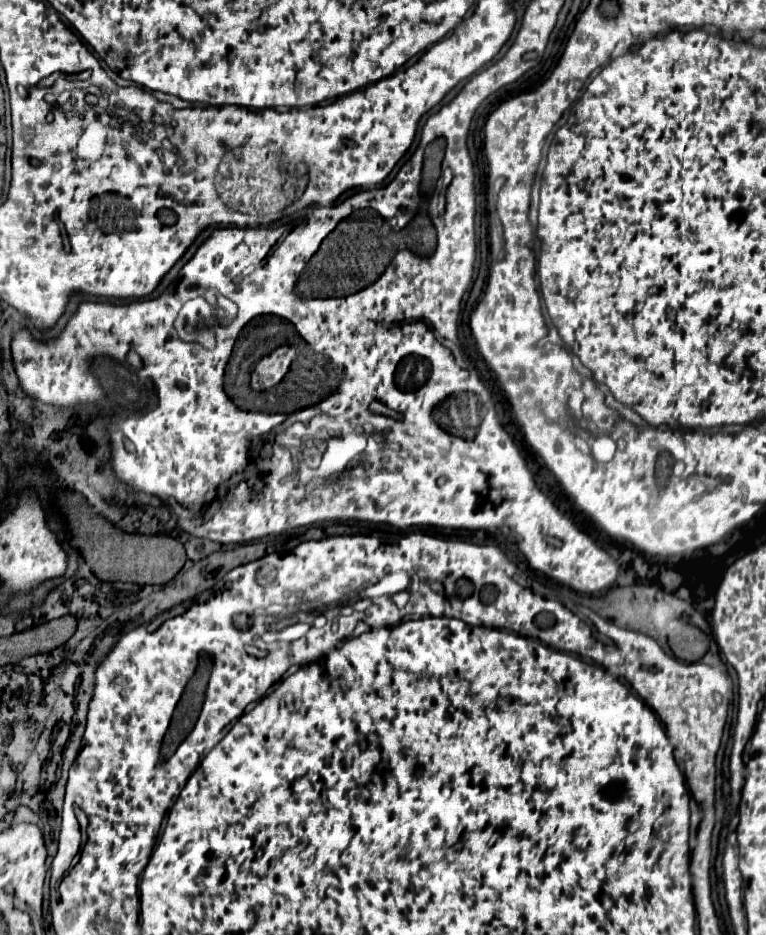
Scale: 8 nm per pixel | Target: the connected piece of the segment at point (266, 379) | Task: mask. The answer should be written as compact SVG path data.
M289 344L275 348L253 370L251 388L253 390L265 390L265 388L273 388L275 384L279 384L283 380L283 376L287 374L293 358L295 358L295 348L291 348Z

